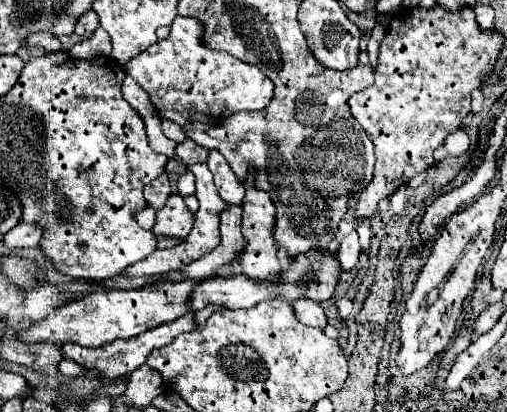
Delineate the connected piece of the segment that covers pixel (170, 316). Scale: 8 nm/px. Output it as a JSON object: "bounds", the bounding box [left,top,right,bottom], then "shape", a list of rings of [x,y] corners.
{"bounds":[17,280,199,348],"shape":[[[165,280],[157,284],[147,284],[139,290],[95,290],[95,292],[85,294],[79,300],[73,300],[53,310],[47,318],[31,324],[29,328],[19,330],[17,338],[27,344],[53,342],[57,346],[63,346],[65,342],[73,342],[73,344],[89,346],[89,348],[97,348],[117,338],[127,340],[155,326],[161,326],[165,322],[173,322],[175,318],[189,312],[189,294],[195,284],[199,282],[197,280],[183,280],[183,282]]]}

